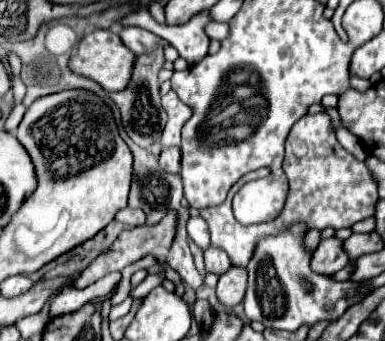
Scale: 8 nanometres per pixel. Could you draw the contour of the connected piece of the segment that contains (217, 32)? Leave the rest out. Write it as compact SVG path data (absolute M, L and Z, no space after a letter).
M211 21L207 27L205 27L207 35L211 39L217 39L217 41L223 41L225 37L229 37L229 25L227 23L217 23L217 21Z

